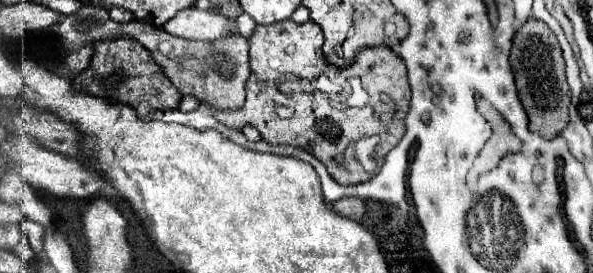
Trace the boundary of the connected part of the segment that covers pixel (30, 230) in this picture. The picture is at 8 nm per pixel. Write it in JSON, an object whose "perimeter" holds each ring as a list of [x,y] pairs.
{"perimeter":[[[23,218],[23,220],[21,220],[21,230],[23,230],[23,234],[29,238],[33,250],[35,250],[35,252],[41,252],[41,250],[43,250],[43,242],[41,242],[41,240],[43,240],[45,228],[43,228],[41,224],[29,220],[29,218]]]}

